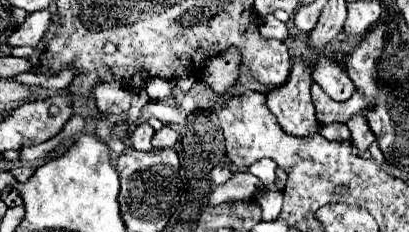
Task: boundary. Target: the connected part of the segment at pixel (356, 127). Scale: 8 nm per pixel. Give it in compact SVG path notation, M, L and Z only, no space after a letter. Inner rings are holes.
M361 114L353 116L353 118L347 122L347 126L349 126L349 130L351 130L351 146L355 146L357 150L361 150L361 152L367 150L369 144L375 140L373 132L369 130L369 126L367 126L367 122L365 122L365 118L363 118Z

